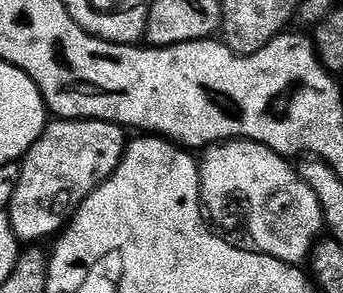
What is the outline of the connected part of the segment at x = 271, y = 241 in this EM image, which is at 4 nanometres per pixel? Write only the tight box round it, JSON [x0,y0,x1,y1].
[199,141,325,266]

